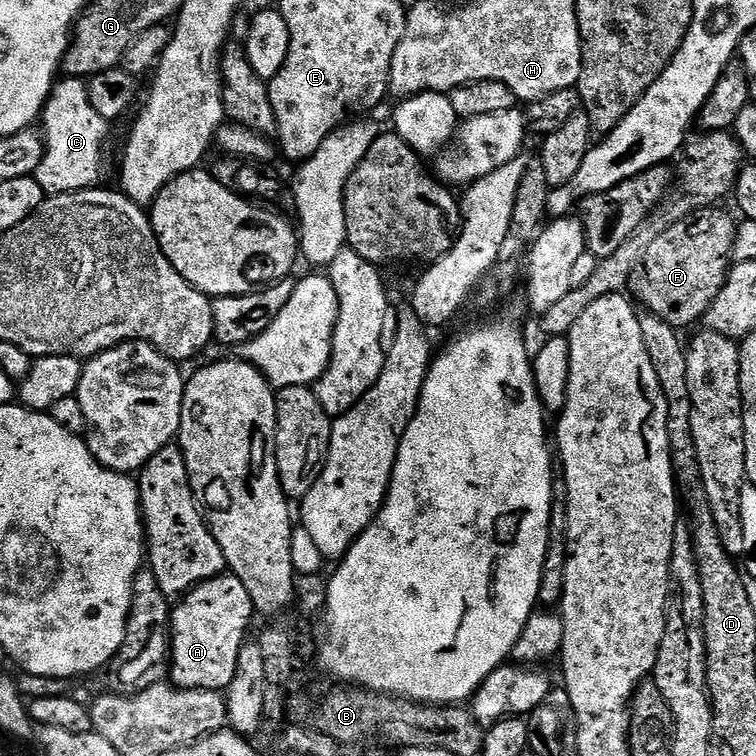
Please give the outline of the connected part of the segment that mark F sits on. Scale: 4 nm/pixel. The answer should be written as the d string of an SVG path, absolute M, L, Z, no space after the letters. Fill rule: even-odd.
M716 206L700 208L674 222L674 226L662 230L662 234L646 246L640 260L632 267L626 287L631 299L674 329L688 328L695 320L697 323L728 278L732 239L738 224L720 210Z

